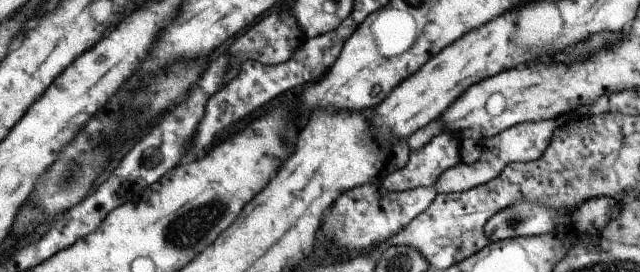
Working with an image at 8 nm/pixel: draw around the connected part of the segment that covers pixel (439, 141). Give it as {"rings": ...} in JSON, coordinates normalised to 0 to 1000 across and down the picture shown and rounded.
{"rings":[[[700,489],[681,496],[678,511],[672,511],[672,526],[666,526],[663,540],[639,555],[638,588],[628,618],[616,621],[613,632],[598,647],[594,665],[598,702],[634,702],[652,688],[677,688],[684,647],[702,614],[709,614],[720,596],[717,566],[717,511]]]}

